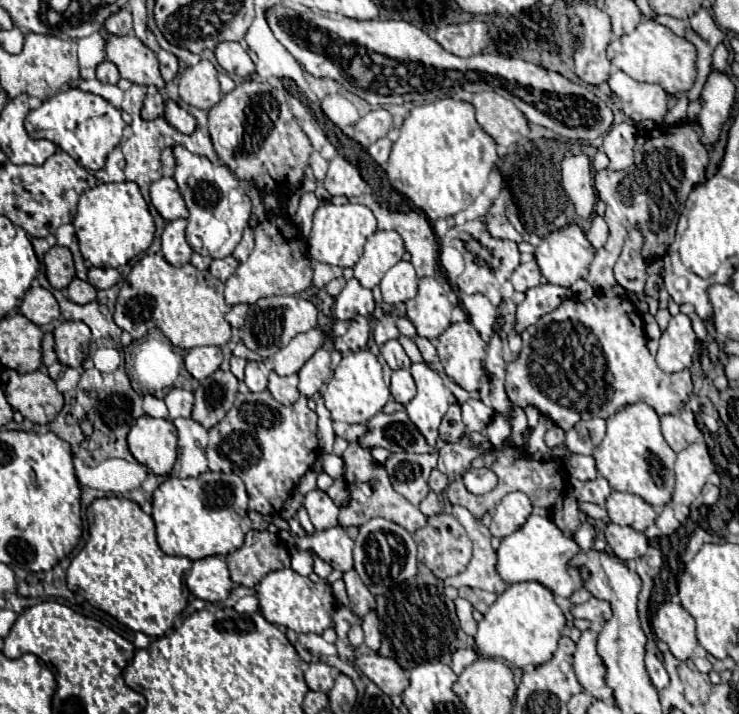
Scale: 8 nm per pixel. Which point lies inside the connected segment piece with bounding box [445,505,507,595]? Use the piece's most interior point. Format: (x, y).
(481, 573)

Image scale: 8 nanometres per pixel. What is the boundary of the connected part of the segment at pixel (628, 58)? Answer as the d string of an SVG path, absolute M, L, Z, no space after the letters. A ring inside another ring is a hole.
M641 21L633 33L611 39L611 43L607 47L607 59L611 61L613 67L621 69L623 73L633 77L635 81L657 83L669 95L689 91L693 87L695 75L697 75L695 47L687 39L675 35L671 29L667 29L655 21Z

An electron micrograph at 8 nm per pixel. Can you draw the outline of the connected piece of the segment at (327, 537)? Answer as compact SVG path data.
M331 527L323 531L313 531L311 535L299 539L293 534L299 549L313 551L319 559L327 561L337 571L349 571L353 567L353 541L347 537L345 529Z

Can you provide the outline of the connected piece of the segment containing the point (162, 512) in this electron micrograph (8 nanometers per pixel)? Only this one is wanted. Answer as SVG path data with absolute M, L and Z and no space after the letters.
M205 471L199 477L169 477L153 493L153 513L159 547L167 555L181 555L193 561L209 555L229 555L243 545L241 519L247 515L247 491L235 473Z

